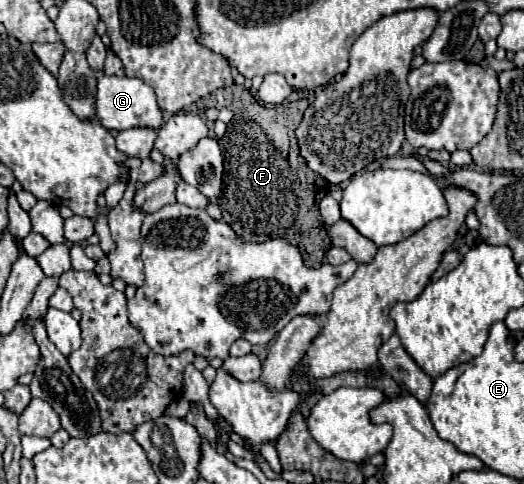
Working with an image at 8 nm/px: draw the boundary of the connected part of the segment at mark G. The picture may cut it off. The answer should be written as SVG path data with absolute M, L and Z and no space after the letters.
M100 76L96 80L96 120L108 130L126 130L134 126L158 128L162 124L162 112L156 104L156 94L148 84L128 76Z

